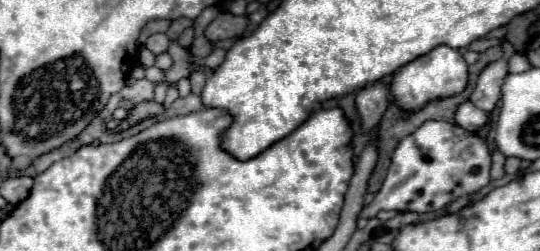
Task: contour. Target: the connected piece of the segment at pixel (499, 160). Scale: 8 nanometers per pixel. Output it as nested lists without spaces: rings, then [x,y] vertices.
[[[494,149],[492,151],[492,177],[504,177],[504,163],[506,163],[506,157],[498,153],[498,149]]]

